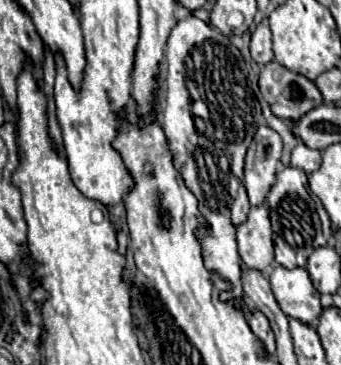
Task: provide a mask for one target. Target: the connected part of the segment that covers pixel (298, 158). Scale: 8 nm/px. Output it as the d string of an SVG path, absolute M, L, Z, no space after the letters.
M297 144L291 152L291 166L305 170L305 174L313 174L321 164L321 152L311 150L305 144Z

